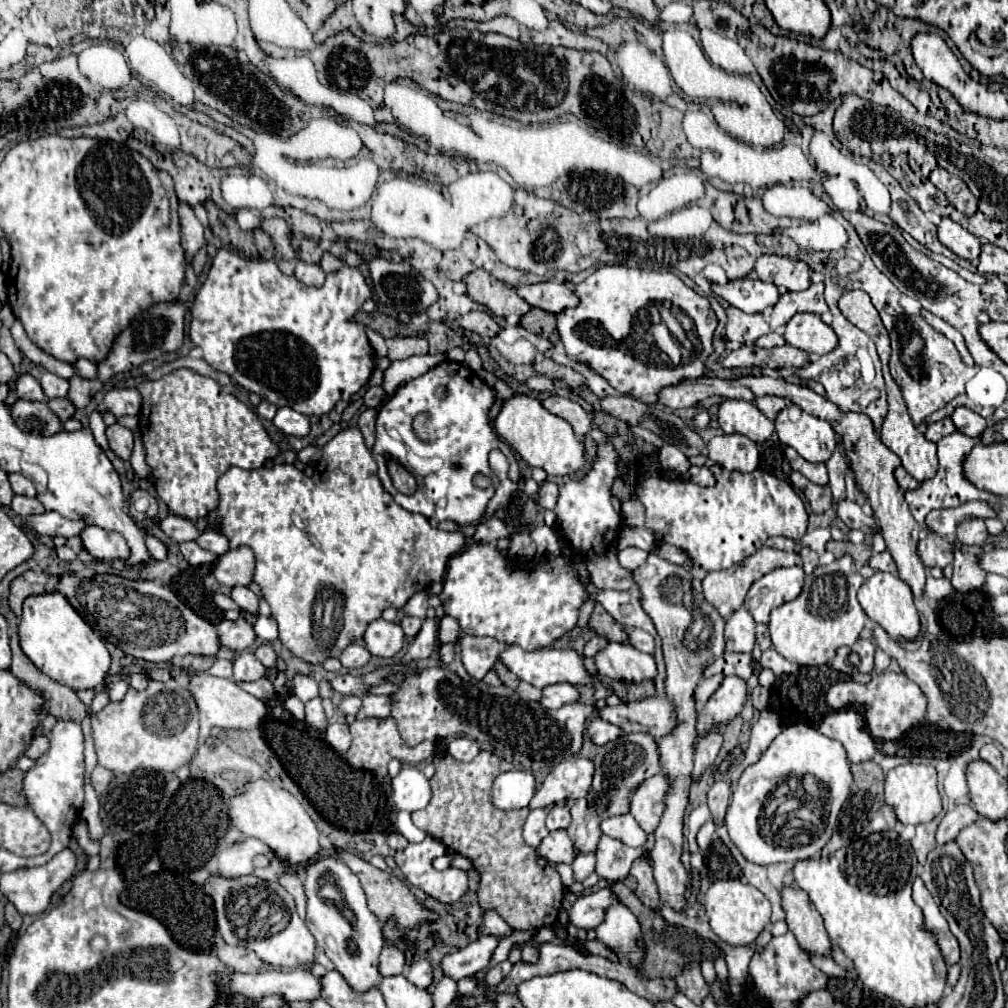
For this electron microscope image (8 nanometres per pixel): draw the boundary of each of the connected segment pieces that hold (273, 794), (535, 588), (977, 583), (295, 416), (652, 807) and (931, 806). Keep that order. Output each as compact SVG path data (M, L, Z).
M270 780L248 782L244 792L230 800L230 820L242 834L264 842L280 860L288 862L290 866L310 864L320 852L320 834L312 818L290 792L284 792L284 788Z
M472 544L448 562L444 590L440 594L446 614L454 616L470 636L490 636L524 650L540 650L570 632L578 620L578 608L588 598L586 584L570 568L568 558L556 556L552 572L540 568L514 570L490 544Z
M964 546L954 550L954 574L952 574L952 586L958 592L974 592L984 588L986 572L976 564L976 556L982 552L980 546Z
M282 406L278 408L276 416L274 416L274 426L280 428L284 434L294 434L294 436L306 436L310 432L310 422L308 422L308 416L288 408L288 406Z
M656 774L652 776L652 780L640 784L640 788L636 788L636 792L632 794L630 814L646 834L654 832L656 824L660 822L660 800L664 800L664 788L668 788L668 780Z
M904 764L896 766L886 774L884 782L884 802L896 812L896 818L902 824L922 824L936 818L942 810L940 794L938 794L936 770L934 766L924 764Z

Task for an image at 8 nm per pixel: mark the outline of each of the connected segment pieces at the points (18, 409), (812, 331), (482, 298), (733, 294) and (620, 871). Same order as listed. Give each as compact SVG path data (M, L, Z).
M16 400L16 404L10 408L10 412L12 412L16 426L28 434L52 436L62 430L62 422L48 408L48 402Z
M796 314L792 320L786 324L784 340L800 350L814 352L818 356L828 354L830 350L836 348L838 336L834 330L822 322L818 314Z
M482 268L470 272L464 276L464 284L468 288L468 296L484 304L492 310L496 316L508 316L508 314L526 314L530 310L530 304L522 300L514 288L508 288L500 280L496 280L490 272L484 272Z
M752 278L732 280L720 288L722 288L720 296L724 300L728 300L732 306L748 314L756 314L768 306L774 306L780 296L774 284L766 284L762 280L752 280Z
M602 835L596 850L596 872L604 880L624 880L638 856L638 848L630 848L619 840Z

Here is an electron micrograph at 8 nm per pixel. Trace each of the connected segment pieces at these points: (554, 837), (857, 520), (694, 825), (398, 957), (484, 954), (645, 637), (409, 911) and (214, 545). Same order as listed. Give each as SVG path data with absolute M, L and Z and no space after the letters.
M566 830L550 832L542 840L538 852L544 858L548 858L550 862L566 862L566 864L570 864L576 858L576 852L572 852L572 840L568 840Z
M842 500L842 502L838 502L836 514L838 514L838 518L842 518L844 524L846 524L848 528L852 528L852 530L858 530L858 528L868 526L868 528L872 528L870 534L876 534L876 532L878 532L878 526L876 526L874 518L872 518L872 516L866 516L866 514L862 512L862 508L860 508L856 502L852 502L852 500Z
M701 804L690 813L688 819L689 834L687 839L691 854L699 850L698 845L696 844L696 834L702 824L706 823L708 820L711 820L711 814L707 804Z
M384 944L380 954L380 974L396 976L404 972L404 952L392 944Z
M480 936L472 944L468 944L464 950L456 950L454 954L444 956L442 970L446 976L452 976L454 980L462 980L466 976L472 976L480 970L486 970L490 966L490 958L498 946L498 936Z
M624 628L626 634L628 634L628 642L632 646L636 646L640 652L648 652L648 654L654 654L654 640L648 632L640 630L640 628Z
M338 850L342 862L360 878L360 884L366 892L366 898L368 898L368 908L380 918L384 920L384 916L396 916L396 920L400 920L400 928L404 930L410 930L422 922L430 922L430 920L436 920L438 914L432 912L432 910L426 910L418 904L418 900L410 894L410 890L406 888L406 884L396 878L392 872L384 872L384 870L378 870L376 866L372 866L370 862L362 860L360 856L352 854L352 852L346 852L346 850Z
M204 530L198 538L196 538L196 544L202 546L204 550L210 550L214 554L224 554L228 550L228 540L226 536L218 534L218 532L212 532L212 530Z

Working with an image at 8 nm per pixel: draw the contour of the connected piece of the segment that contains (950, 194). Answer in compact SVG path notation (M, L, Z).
M936 168L932 174L930 174L930 180L932 184L944 192L944 196L948 198L948 202L962 214L966 216L972 216L978 208L978 202L974 198L974 194L968 190L968 186L954 174L946 172L944 168Z

